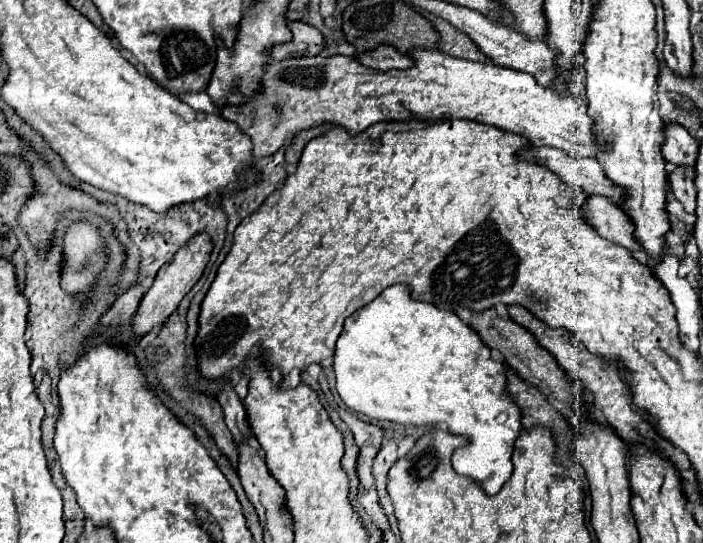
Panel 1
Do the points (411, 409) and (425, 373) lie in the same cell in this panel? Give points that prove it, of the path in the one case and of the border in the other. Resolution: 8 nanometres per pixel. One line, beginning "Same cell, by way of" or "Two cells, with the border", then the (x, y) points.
Same cell, by way of (419, 391)

